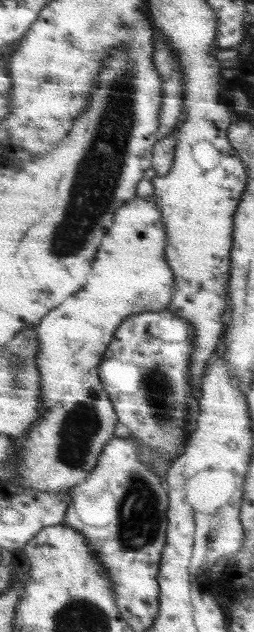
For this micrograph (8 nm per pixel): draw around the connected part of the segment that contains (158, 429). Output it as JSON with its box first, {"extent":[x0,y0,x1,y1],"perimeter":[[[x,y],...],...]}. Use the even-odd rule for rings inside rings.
{"extent":[100,311,197,463],"perimeter":[[[149,311],[131,315],[116,332],[100,367],[101,378],[114,400],[119,422],[173,463],[184,453],[190,439],[192,360],[197,344],[195,325],[173,311]]]}

